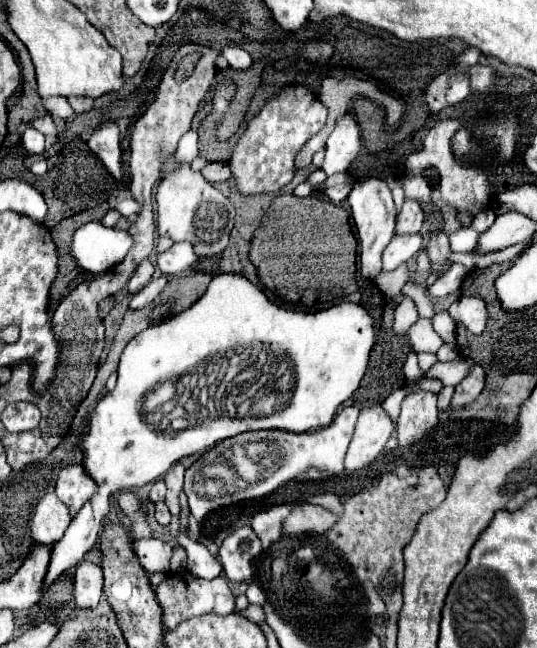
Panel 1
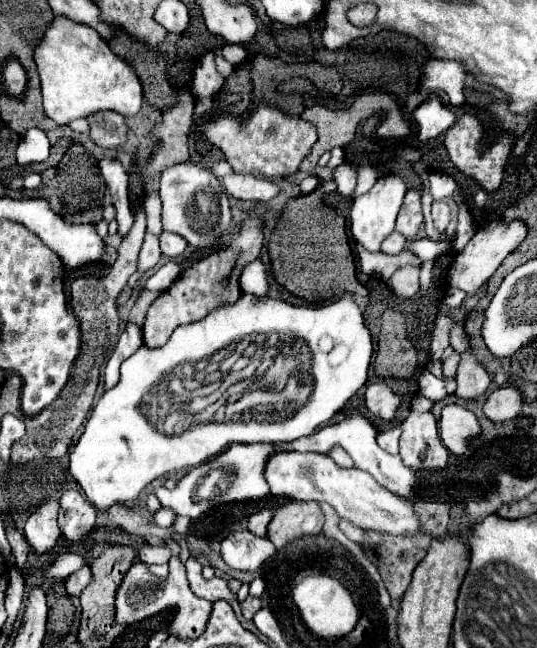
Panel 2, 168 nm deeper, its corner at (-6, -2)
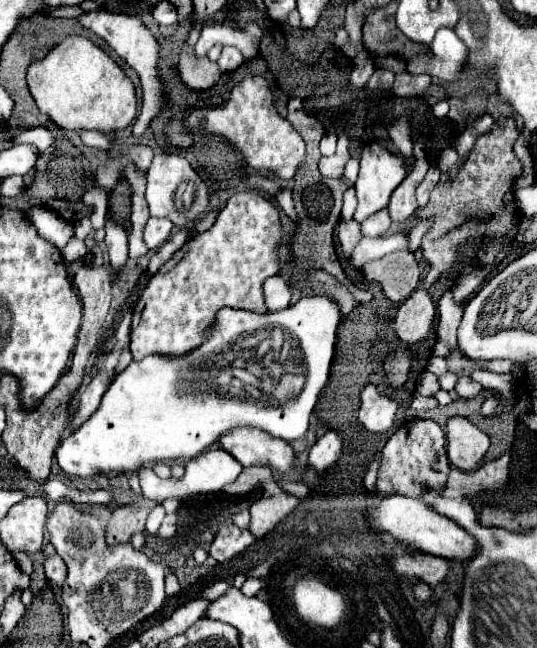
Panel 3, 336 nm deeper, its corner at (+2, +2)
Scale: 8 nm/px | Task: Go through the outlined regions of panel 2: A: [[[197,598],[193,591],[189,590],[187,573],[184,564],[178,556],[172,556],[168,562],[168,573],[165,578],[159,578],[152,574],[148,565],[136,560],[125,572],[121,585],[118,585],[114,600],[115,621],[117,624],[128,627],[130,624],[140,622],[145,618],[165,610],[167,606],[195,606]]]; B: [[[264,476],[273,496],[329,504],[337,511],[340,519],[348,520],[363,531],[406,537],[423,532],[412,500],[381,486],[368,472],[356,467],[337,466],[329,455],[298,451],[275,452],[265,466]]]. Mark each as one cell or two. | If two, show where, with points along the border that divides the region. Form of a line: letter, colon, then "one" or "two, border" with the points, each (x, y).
A: one
B: one

